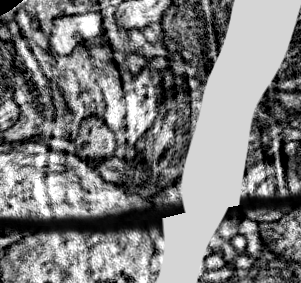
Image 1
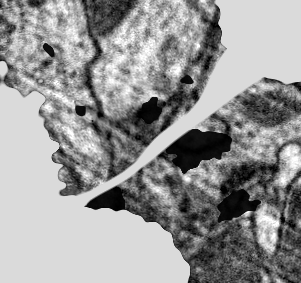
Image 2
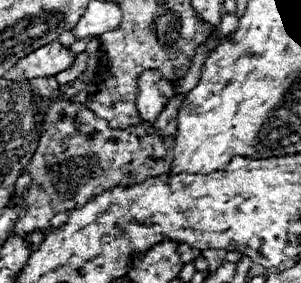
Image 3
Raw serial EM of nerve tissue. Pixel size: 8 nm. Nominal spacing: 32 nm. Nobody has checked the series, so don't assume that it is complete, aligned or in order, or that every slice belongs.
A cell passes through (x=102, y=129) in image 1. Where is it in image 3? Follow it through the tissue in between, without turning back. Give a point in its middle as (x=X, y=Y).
(x=153, y=89)

